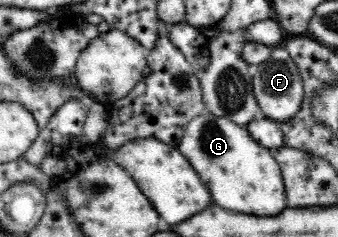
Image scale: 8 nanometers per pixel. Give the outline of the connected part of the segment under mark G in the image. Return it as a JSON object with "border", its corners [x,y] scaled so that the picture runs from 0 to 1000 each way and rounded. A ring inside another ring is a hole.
{"border":[[[612,468],[553,519],[524,624],[559,675],[571,717],[589,734],[595,764],[618,797],[630,848],[648,873],[707,890],[707,899],[743,899],[743,907],[820,907],[852,873],[843,848],[843,785],[828,696],[796,624],[775,620],[754,599],[728,532]]]}

